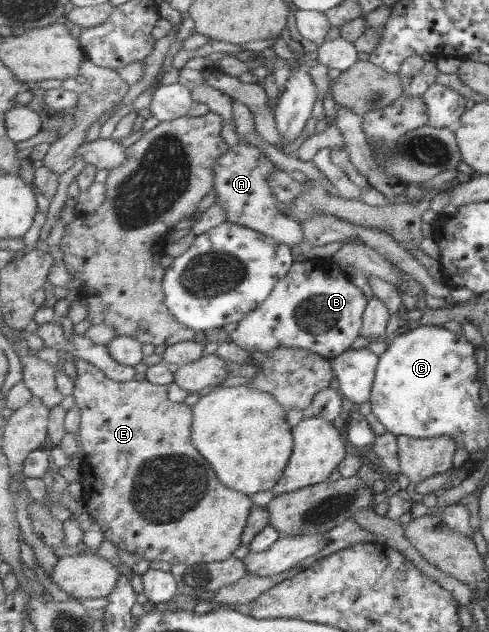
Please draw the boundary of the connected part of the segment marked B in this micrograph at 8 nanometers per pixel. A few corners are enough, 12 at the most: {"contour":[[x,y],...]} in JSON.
{"contour":[[332,259],[296,261],[231,338],[334,360],[366,292]]}

